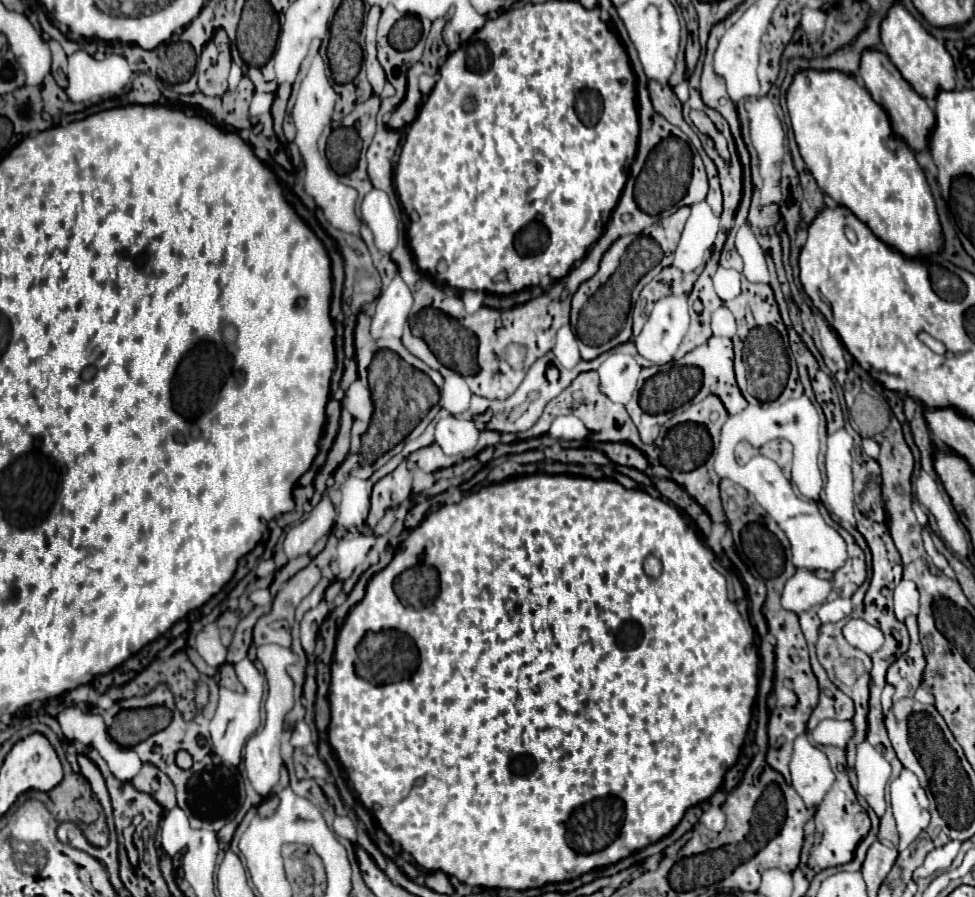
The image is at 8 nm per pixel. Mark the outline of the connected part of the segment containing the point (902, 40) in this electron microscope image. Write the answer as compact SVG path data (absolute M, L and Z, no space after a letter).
M900 3L892 5L882 21L882 47L902 77L924 99L936 99L940 91L956 89L956 69L950 53Z

